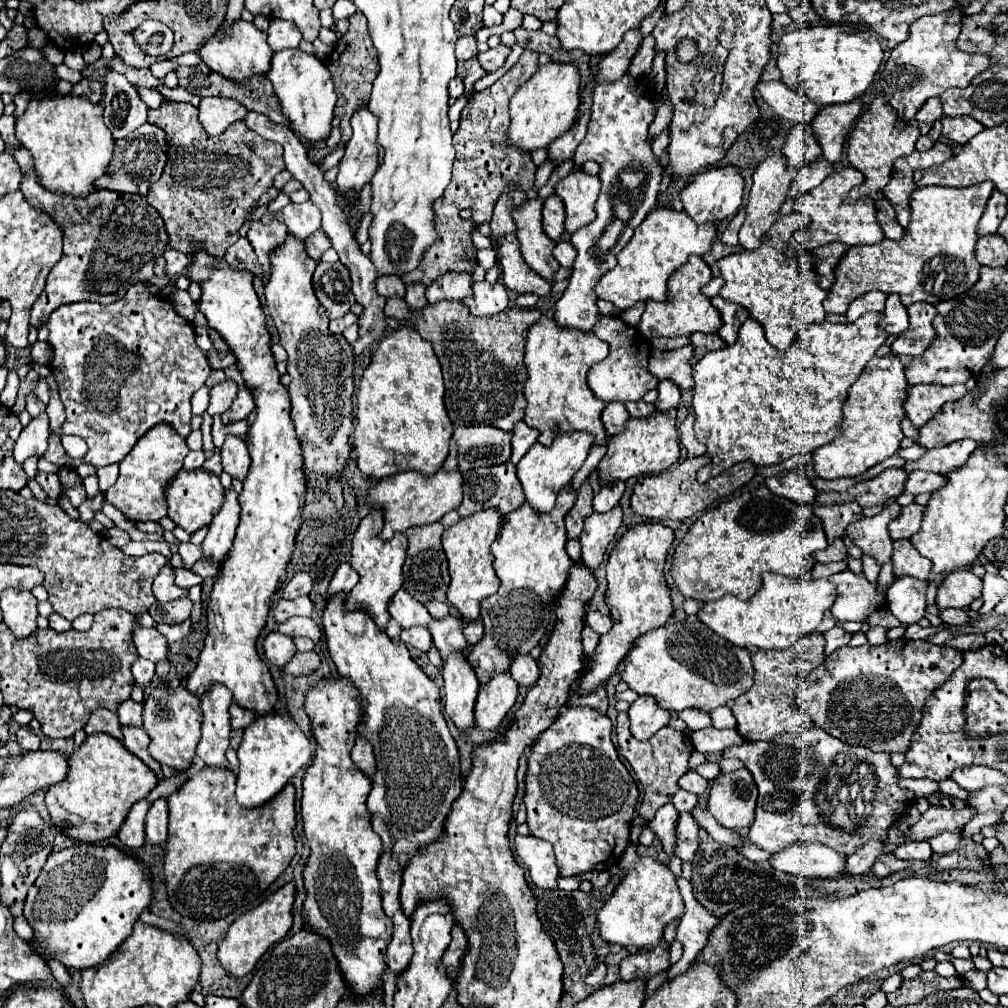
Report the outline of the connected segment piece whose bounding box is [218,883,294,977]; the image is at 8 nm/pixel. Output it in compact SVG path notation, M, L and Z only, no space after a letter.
M286 883L276 893L272 893L264 903L250 909L248 913L240 915L230 929L226 931L224 939L218 943L218 961L220 965L234 977L244 977L254 971L258 959L278 941L286 937L292 927L292 901L294 901L294 885Z

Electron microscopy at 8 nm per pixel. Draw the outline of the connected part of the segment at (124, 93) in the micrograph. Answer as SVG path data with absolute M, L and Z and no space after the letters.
M106 67L104 79L106 79L106 83L104 83L104 121L106 121L108 129L112 131L114 139L122 139L148 121L148 105L140 99L134 85L126 77L116 73L114 69Z

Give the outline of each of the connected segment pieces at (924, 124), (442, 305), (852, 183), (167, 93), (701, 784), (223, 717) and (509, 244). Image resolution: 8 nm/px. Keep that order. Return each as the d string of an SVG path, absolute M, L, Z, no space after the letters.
M934 97L916 115L916 121L920 123L920 133L926 133L926 129L932 127L932 123L940 117L942 117L942 101L940 97Z
M390 297L384 313L392 319L412 321L414 329L434 345L444 373L444 401L454 425L494 425L512 433L514 425L524 419L526 333L530 325L540 321L542 311L508 307L496 317L474 317L460 301L440 301L438 305L410 311L404 299Z
M846 167L842 171L836 171L828 175L814 191L802 195L796 201L796 209L800 213L806 213L812 221L810 232L806 229L796 231L792 236L800 245L803 251L811 251L817 247L822 247L832 241L842 241L846 245L866 245L866 243L876 243L882 241L882 227L878 225L876 219L876 201L872 197L862 197L854 205L844 205L844 199L848 191L864 181L864 175L856 171L854 167Z
M162 85L162 87L158 87L158 91L160 91L160 93L162 93L166 99L170 99L170 101L192 103L194 107L198 107L198 103L200 103L200 97L198 97L198 95L192 95L190 91L186 91L186 89L182 87L170 89L170 87Z
M688 771L686 775L680 777L680 787L684 791L690 791L690 793L696 793L696 795L702 795L706 789L708 789L708 779L704 779L702 775L698 775L696 771Z
M214 685L202 697L202 737L196 747L196 755L208 767L228 767L226 749L230 747L230 715L228 715L230 703L232 703L232 693L224 685Z
M514 233L504 235L498 249L498 259L502 265L502 279L506 287L514 293L534 293L538 297L544 297L550 293L552 283L542 279L538 273L534 273L526 261L520 255L520 245Z

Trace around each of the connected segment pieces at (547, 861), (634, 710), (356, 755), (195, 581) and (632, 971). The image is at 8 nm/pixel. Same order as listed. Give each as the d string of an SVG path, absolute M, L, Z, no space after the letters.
M516 835L516 853L524 863L524 867L528 869L528 875L536 887L556 889L558 865L552 845L548 841L536 839L532 835L528 837Z
M640 695L632 703L628 715L630 715L630 731L632 731L634 737L638 737L638 741L650 739L672 717L666 709L658 707L656 701L648 695Z
M362 737L356 739L354 743L354 749L352 749L352 761L354 765L368 777L374 775L374 769L376 769L376 759L374 759L374 753L372 753L372 745L368 741L364 741Z
M172 567L174 571L174 577L176 577L176 585L182 587L182 589L190 589L194 585L202 585L202 577L192 573L190 569L184 569L184 567Z
M662 941L656 949L652 951L640 951L630 957L626 957L620 963L620 975L624 981L634 981L634 979L652 979L658 973L664 973L670 967L668 961L668 945Z

